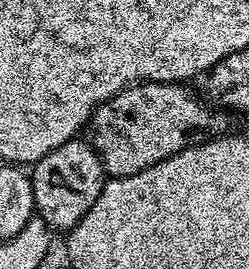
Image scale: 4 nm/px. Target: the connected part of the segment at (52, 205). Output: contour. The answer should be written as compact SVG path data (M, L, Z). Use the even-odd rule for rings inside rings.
M75 137L52 149L40 162L33 164L29 172L34 190L35 212L46 223L47 228L55 232L69 232L96 205L96 197L102 195L102 190L108 185L106 166L101 157L94 152L93 147L85 138Z

